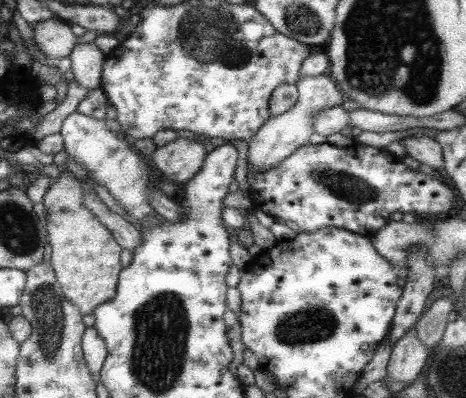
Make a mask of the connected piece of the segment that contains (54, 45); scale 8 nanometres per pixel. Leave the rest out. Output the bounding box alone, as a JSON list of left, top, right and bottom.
[32,16,75,59]

